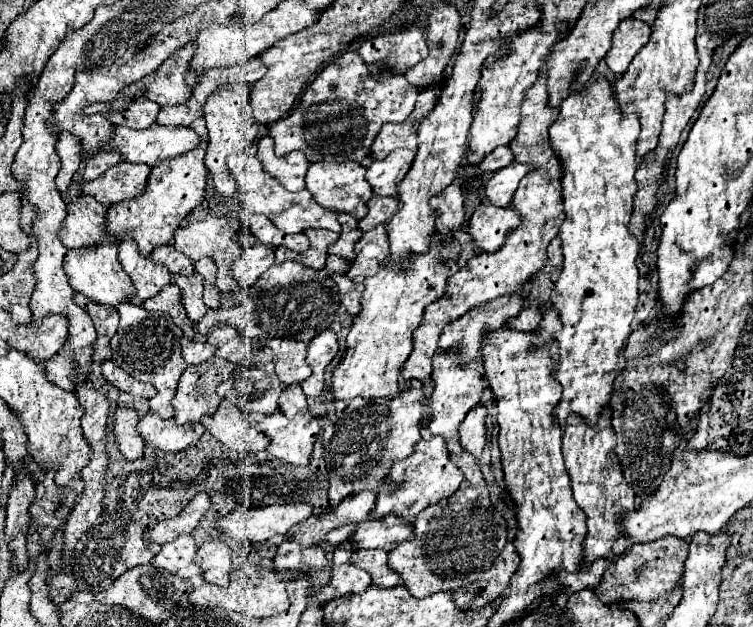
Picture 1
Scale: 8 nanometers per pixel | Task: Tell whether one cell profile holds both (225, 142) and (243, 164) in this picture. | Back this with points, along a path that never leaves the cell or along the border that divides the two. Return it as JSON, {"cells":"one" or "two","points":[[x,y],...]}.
{"cells":"two","points":[[236,196],[236,181],[235,178],[229,173],[227,167],[227,159],[232,154],[243,154],[250,146],[255,146]]}

